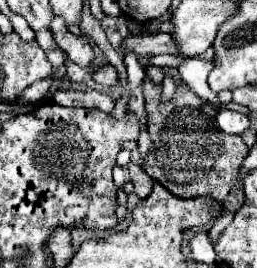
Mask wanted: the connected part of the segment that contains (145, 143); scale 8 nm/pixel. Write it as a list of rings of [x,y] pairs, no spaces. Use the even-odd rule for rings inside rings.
[[[142,129],[140,131],[140,137],[138,137],[138,151],[140,152],[141,163],[140,166],[144,169],[145,165],[145,157],[148,151],[152,147],[152,142],[150,137],[148,137],[148,133],[146,133],[146,129]]]

